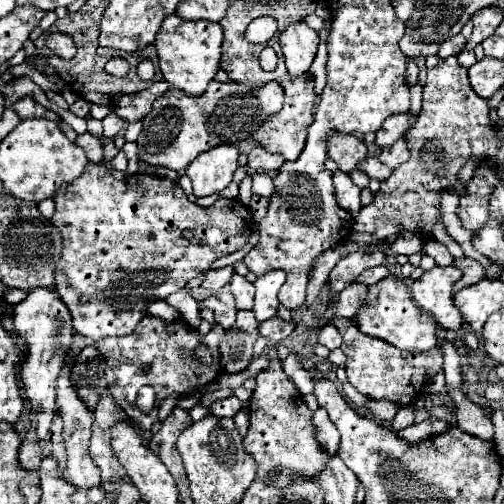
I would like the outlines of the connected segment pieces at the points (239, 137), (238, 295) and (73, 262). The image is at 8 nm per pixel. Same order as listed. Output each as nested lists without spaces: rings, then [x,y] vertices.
[[[212,80],[200,96],[168,90],[154,102],[150,114],[142,120],[144,128],[138,136],[138,158],[152,166],[158,164],[170,170],[186,170],[186,166],[202,152],[220,144],[238,144],[250,138],[282,106],[284,94],[276,82],[250,88],[240,82]]]
[[[234,274],[232,280],[230,280],[230,288],[232,288],[232,294],[236,298],[236,308],[238,310],[252,310],[254,286],[244,276]]]
[[[88,164],[86,174],[82,174],[82,178],[78,178],[78,182],[72,182],[70,186],[66,186],[66,190],[60,190],[58,194],[54,194],[54,202],[56,202],[56,212],[50,220],[54,222],[54,226],[60,230],[62,238],[64,238],[62,260],[56,268],[58,296],[66,302],[66,306],[74,318],[74,330],[92,340],[130,334],[130,330],[134,330],[138,326],[138,322],[146,316],[146,310],[152,302],[164,300],[172,292],[178,292],[180,288],[184,288],[194,276],[198,276],[202,270],[208,270],[216,258],[240,250],[248,242],[248,234],[250,234],[250,212],[238,200],[228,200],[228,198],[220,196],[212,206],[198,206],[186,198],[184,190],[180,188],[180,184],[176,180],[160,178],[160,176],[152,176],[152,174],[134,174],[134,176],[126,176],[124,180],[114,180],[106,170],[102,170],[102,164]]]

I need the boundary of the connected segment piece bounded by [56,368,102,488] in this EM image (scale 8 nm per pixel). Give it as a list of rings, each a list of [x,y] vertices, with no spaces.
[[[64,368],[62,374],[58,376],[58,386],[56,386],[56,404],[58,404],[58,410],[64,418],[64,442],[66,442],[66,452],[68,452],[68,462],[66,462],[66,470],[64,470],[64,478],[78,486],[78,488],[94,488],[98,486],[102,480],[100,480],[100,470],[98,466],[94,464],[94,460],[90,458],[90,452],[88,452],[88,444],[90,444],[90,426],[92,426],[92,412],[86,410],[86,404],[78,398],[78,394],[74,394],[74,388],[70,386],[70,370]]]

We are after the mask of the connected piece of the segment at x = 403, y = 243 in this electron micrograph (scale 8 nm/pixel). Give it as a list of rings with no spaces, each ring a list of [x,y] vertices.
[[[402,234],[402,236],[396,238],[396,242],[392,242],[392,244],[386,243],[390,250],[396,252],[396,254],[406,254],[406,256],[410,256],[410,254],[422,252],[422,238],[416,236],[416,234]]]

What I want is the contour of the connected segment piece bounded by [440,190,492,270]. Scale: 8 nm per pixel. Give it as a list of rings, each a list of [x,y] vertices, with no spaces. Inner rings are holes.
[[[448,190],[442,192],[442,198],[440,200],[441,219],[442,222],[444,222],[444,226],[446,226],[446,230],[448,230],[448,234],[462,246],[462,250],[464,250],[466,256],[472,256],[474,260],[478,260],[486,270],[492,262],[480,254],[480,252],[474,250],[474,246],[472,246],[472,242],[470,242],[470,240],[472,240],[472,232],[462,228],[456,210],[458,210],[458,196],[454,196],[454,194],[448,192]]]

